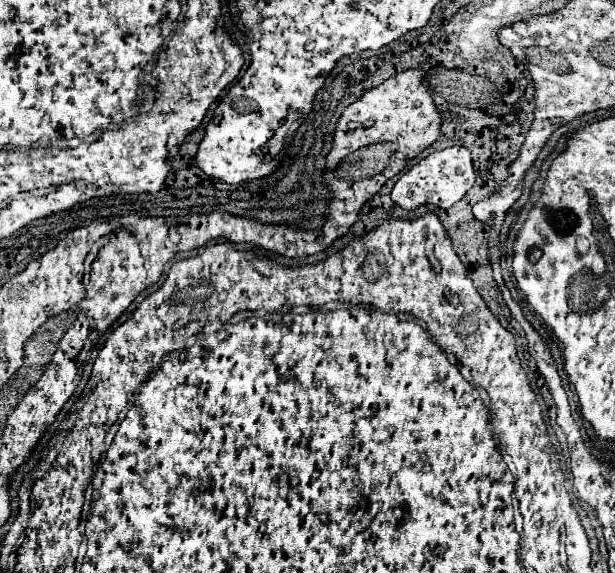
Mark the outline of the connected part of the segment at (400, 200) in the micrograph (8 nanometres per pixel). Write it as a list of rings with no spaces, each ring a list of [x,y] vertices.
[[[454,145],[446,147],[442,151],[434,151],[428,157],[420,159],[414,167],[410,167],[394,185],[390,197],[396,205],[404,209],[414,209],[424,203],[434,203],[442,209],[452,207],[456,201],[460,201],[466,191],[474,185],[474,169],[472,169],[472,153],[466,147]]]

